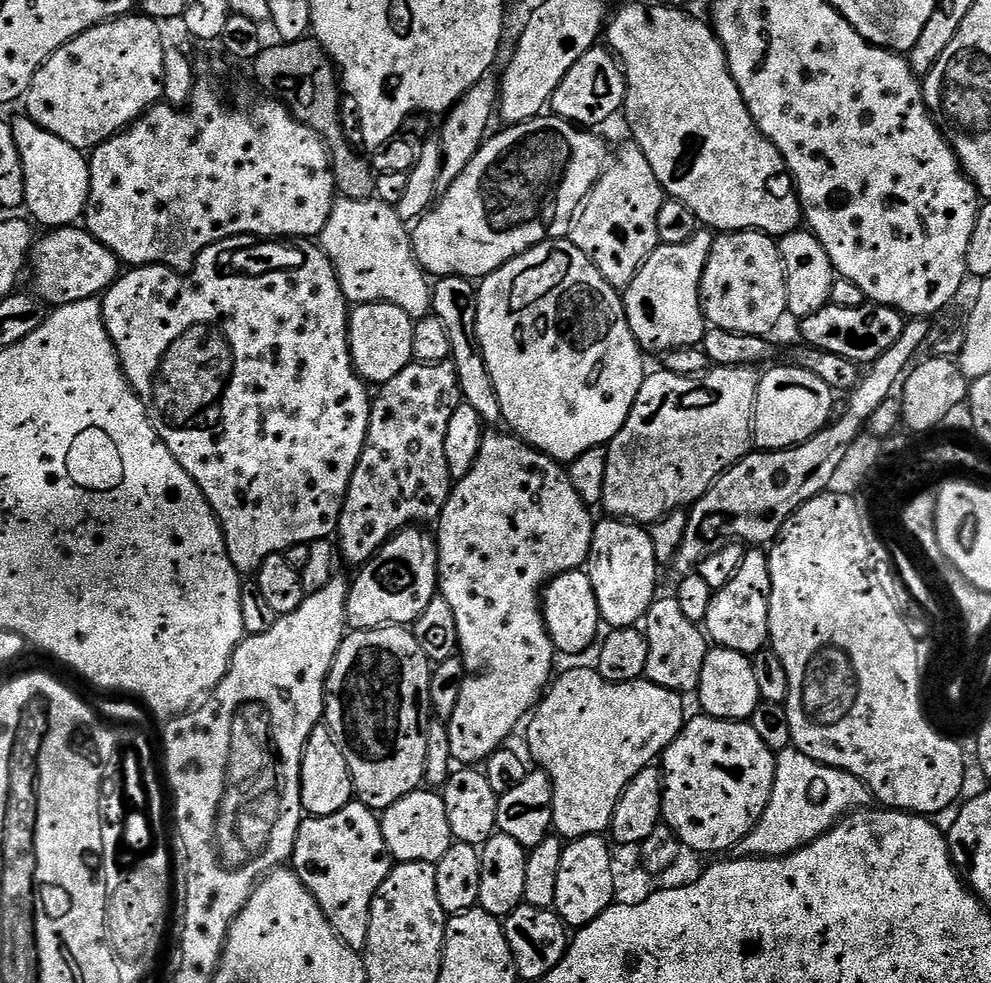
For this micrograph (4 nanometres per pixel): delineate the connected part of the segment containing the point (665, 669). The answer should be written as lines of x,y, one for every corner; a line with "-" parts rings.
661,595
652,603
642,621
642,631
650,646
650,658
646,662
644,676
666,690
681,694
695,693
700,686
702,662
706,662
708,657
710,641
701,625
690,622
690,618
682,614
682,606
678,606
675,595

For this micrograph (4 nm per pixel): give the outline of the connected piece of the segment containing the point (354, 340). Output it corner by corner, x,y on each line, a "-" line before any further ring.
383,303
357,304
348,317
348,341
356,373
369,385
390,382
414,357
414,321
406,310

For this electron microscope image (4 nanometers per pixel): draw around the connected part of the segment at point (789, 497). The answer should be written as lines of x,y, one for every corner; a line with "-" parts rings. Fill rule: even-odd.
912,318
905,323
902,338
898,338
898,342
894,342
894,346
890,346
890,350
886,350
886,354
882,354
877,360
872,361
870,367
863,373
859,384
851,389
850,395
847,397
848,412
841,421
824,428
816,436
811,436
805,444
798,444
794,448
749,452
733,468
728,469
701,500
691,505
688,512
686,538
682,538
682,546
674,561
677,573
691,573
706,557
714,554
719,548
723,548
726,541
739,542
745,546
771,545
784,529
785,522
810,498
820,495
827,489
834,470
847,459
853,440
858,434
865,431
870,414
874,414
874,410
878,410
878,406
882,406
882,402
886,402
886,398
897,391
902,377
909,371
913,361
921,355
921,353
919,354
920,347
925,347
928,344
931,325
932,320
928,318

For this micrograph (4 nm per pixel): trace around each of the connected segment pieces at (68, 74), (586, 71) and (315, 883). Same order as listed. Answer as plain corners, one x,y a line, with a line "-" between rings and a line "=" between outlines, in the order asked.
129,14
120,16
117,20
108,20
104,24
96,24
90,30
78,34
78,38
66,42
66,46
59,48
34,74
26,93
26,101
28,100
26,114
35,124
42,126
42,130
50,130
50,134
58,134
58,138
62,138
62,142
70,142
70,146
81,150
91,150
98,147
102,142
109,140
111,136
117,136
128,125
134,123
138,117
144,115
149,108
161,103
164,94
164,53
166,51
166,43
164,44
164,36
160,33
160,28
161,25
150,16
=
597,46
586,50
574,66
570,66
570,74
562,78
558,90
553,94
550,108
564,120
571,120
577,126
596,126
604,124
612,115
619,113
624,106
628,93
628,83
624,81
624,70
620,61
607,47
=
353,802
329,816
301,819
290,861
291,871
316,899
342,942
358,953
363,953
368,941
374,894
386,882
393,867
386,838
382,838
380,816
364,804

